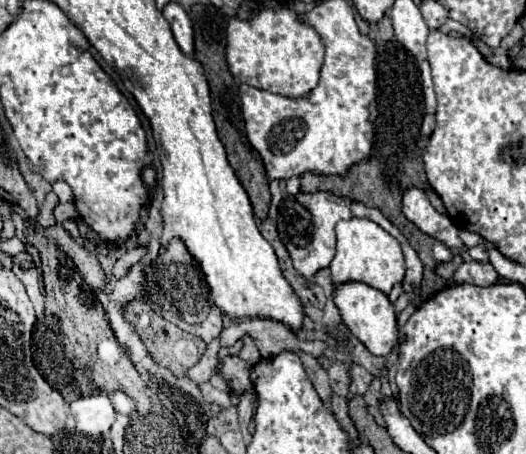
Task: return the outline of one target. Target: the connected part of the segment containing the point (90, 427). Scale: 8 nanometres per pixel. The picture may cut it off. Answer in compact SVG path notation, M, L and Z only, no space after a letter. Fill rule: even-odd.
M91 395L91 397L81 397L73 401L71 405L71 415L77 421L77 431L85 435L101 435L111 429L115 423L115 409L109 401L107 395Z

